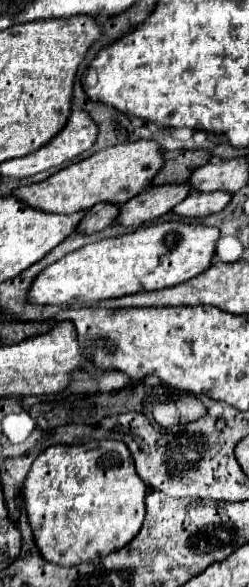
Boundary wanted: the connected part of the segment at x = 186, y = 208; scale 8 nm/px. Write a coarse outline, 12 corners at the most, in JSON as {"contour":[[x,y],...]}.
{"contour":[[224,191],[188,195],[172,211],[180,217],[208,217],[230,203]]}

